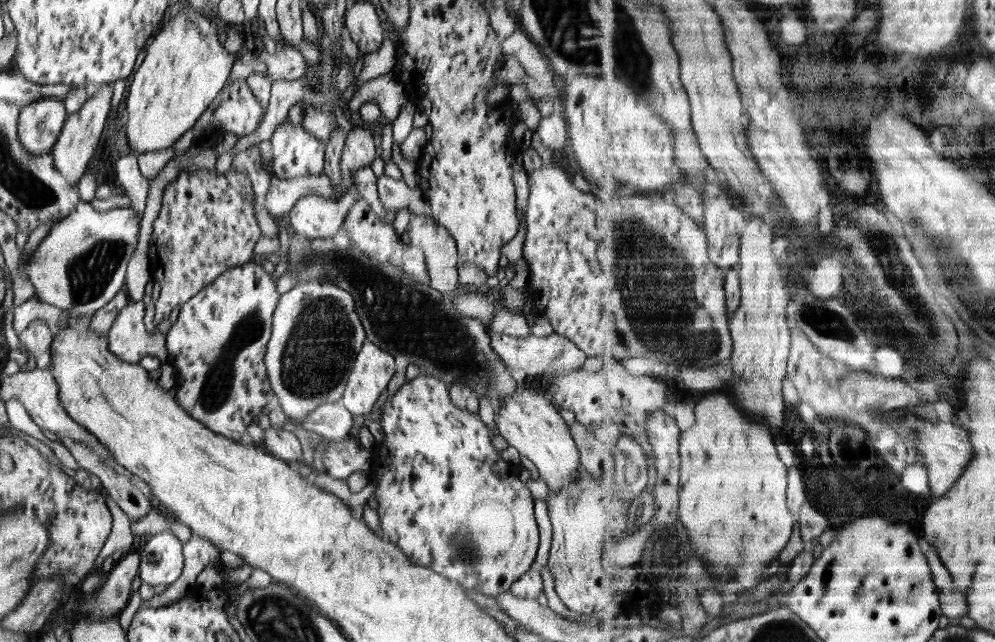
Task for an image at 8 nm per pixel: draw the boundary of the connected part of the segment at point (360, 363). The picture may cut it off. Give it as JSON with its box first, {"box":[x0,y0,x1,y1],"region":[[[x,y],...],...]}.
{"box":[340,341,394,416],"region":[[[368,341],[364,346],[362,345],[362,350],[360,349],[357,354],[357,359],[353,364],[353,369],[350,371],[349,379],[340,401],[344,403],[344,406],[353,416],[368,415],[393,376],[394,357],[373,342]]]}

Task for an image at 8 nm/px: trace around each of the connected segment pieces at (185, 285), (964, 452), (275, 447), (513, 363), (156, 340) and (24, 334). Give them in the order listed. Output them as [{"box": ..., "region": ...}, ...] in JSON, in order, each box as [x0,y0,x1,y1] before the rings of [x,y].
[{"box":[148,169,262,324],"region":[[[194,169],[171,181],[163,191],[162,209],[154,220],[154,232],[148,246],[148,264],[152,280],[160,285],[160,296],[155,306],[154,324],[173,317],[180,306],[196,296],[205,286],[212,284],[228,269],[250,263],[255,259],[254,246],[262,238],[262,230],[254,211],[254,188],[248,174],[232,169],[224,174],[209,173],[205,169]]]},{"box":[913,420,976,500],"region":[[[924,420],[924,424],[916,427],[915,432],[917,435],[913,439],[926,457],[930,471],[933,486],[931,497],[937,500],[954,488],[958,478],[962,478],[966,474],[968,464],[974,460],[976,452],[974,452],[974,444],[972,444],[972,435],[967,428],[958,426],[956,422],[952,421],[932,422],[932,420]]]},{"box":[263,426,302,464],"region":[[[272,426],[265,430],[263,449],[280,460],[295,464],[302,461],[300,441],[292,433],[279,426]]]},{"box":[493,333,593,377],"region":[[[552,333],[546,337],[532,334],[526,338],[495,334],[493,335],[493,347],[504,364],[520,377],[570,372],[580,370],[585,365],[593,363],[583,350],[558,333]]]},{"box":[107,302,169,364],"region":[[[130,302],[114,319],[110,330],[107,332],[108,348],[126,362],[138,363],[144,356],[158,357],[160,364],[169,363],[165,335],[158,328],[154,332],[148,332],[144,325],[144,303]]]},{"box":[19,320,52,370],"region":[[[34,320],[19,334],[21,345],[25,346],[36,360],[36,369],[50,370],[52,337],[51,328],[43,320]]]}]

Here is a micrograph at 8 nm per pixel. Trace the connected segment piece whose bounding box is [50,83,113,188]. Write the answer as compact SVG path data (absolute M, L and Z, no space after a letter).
M106 83L95 87L92 96L87 97L87 101L76 112L67 115L60 136L50 152L53 156L53 170L60 174L73 188L76 188L80 179L86 173L90 160L96 154L96 148L100 144L111 111L112 95L112 84Z

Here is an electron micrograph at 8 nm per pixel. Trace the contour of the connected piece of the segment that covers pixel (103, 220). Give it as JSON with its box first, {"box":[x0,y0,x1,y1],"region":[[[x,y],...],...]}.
{"box":[21,201,140,316],"region":[[[79,201],[78,208],[53,224],[21,270],[32,282],[40,301],[70,313],[73,310],[76,316],[93,316],[125,286],[129,257],[139,238],[140,214],[131,207],[98,212],[90,203]]]}

